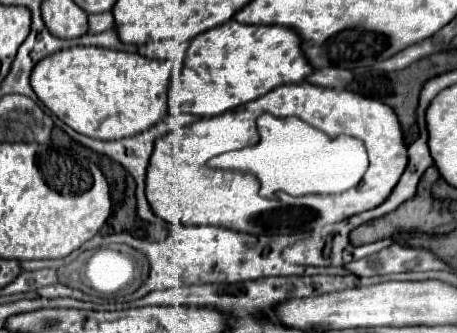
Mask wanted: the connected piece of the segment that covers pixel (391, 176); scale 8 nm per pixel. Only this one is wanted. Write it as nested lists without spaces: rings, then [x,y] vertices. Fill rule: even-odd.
[[[300,82],[300,84],[278,86],[268,94],[260,96],[258,100],[252,100],[230,112],[224,112],[222,116],[202,118],[184,128],[168,132],[166,136],[160,136],[154,144],[154,152],[150,156],[150,164],[146,172],[146,198],[150,202],[152,212],[158,218],[166,220],[168,224],[222,226],[234,232],[244,232],[254,236],[294,234],[294,230],[310,232],[310,228],[312,230],[324,228],[326,224],[336,224],[340,220],[346,220],[354,214],[372,210],[378,204],[382,204],[382,200],[390,196],[394,184],[398,184],[398,176],[402,176],[406,164],[408,158],[406,158],[406,146],[402,140],[400,122],[390,106],[348,90],[338,92],[334,88],[322,88],[308,82]],[[264,112],[270,112],[280,118],[288,118],[288,116],[302,118],[314,128],[326,132],[328,136],[348,134],[362,140],[370,156],[370,168],[366,170],[362,182],[334,196],[292,198],[282,192],[274,200],[264,200],[258,194],[258,180],[252,174],[236,170],[213,169],[206,165],[210,158],[222,152],[254,146],[256,144],[254,124],[256,118]]]

